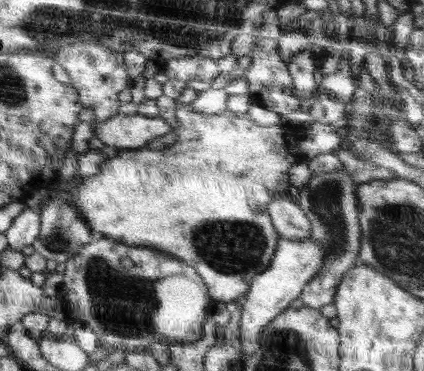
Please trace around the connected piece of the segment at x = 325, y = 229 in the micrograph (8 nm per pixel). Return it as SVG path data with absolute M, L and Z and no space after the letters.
M340 167L333 173L320 173L312 175L303 188L299 188L300 208L311 222L309 238L315 240L325 252L325 263L320 267L318 276L312 278L301 290L300 300L304 307L319 310L326 304L333 304L336 287L340 285L342 277L358 261L358 253L361 247L361 226L357 211L356 183L350 177L348 171Z

